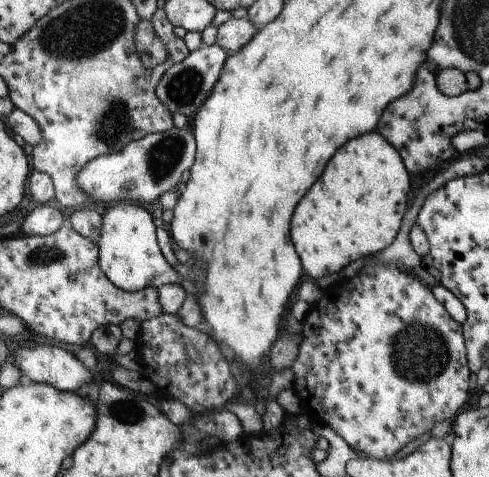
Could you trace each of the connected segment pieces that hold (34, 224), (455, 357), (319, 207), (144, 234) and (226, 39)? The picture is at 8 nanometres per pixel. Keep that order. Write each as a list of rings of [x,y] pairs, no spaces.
[[[48,203],[46,206],[38,206],[24,219],[22,225],[19,226],[23,235],[52,235],[60,230],[64,224],[64,214],[60,208],[53,208]]]
[[[366,258],[364,264],[370,264],[364,272],[360,271],[358,276],[352,276],[350,280],[343,280],[352,288],[344,290],[337,300],[324,298],[318,304],[309,306],[308,313],[303,318],[302,342],[299,344],[299,353],[292,365],[294,370],[294,390],[304,409],[307,409],[314,425],[327,425],[334,428],[336,432],[346,440],[352,450],[366,457],[388,461],[396,456],[406,444],[413,442],[422,434],[430,432],[438,422],[452,422],[457,413],[473,402],[470,392],[470,373],[468,366],[463,326],[456,322],[448,311],[436,298],[434,292],[428,286],[422,284],[420,279],[409,270],[402,270],[398,266],[386,266],[378,264],[372,258]]]
[[[378,132],[350,140],[350,144],[346,144],[346,148],[342,148],[342,152],[328,162],[324,174],[300,200],[292,218],[292,242],[302,266],[306,268],[306,274],[312,278],[322,278],[334,272],[340,273],[356,260],[360,261],[388,248],[402,228],[402,219],[412,199],[412,181],[396,148]]]
[[[116,203],[103,207],[102,212],[102,229],[96,242],[100,250],[100,266],[118,289],[132,293],[167,283],[180,285],[180,278],[176,278],[178,273],[166,262],[158,248],[152,216],[142,206],[137,203]]]
[[[232,18],[218,27],[216,43],[226,51],[226,55],[238,52],[242,46],[246,46],[252,36],[256,34],[256,27],[250,20]]]

